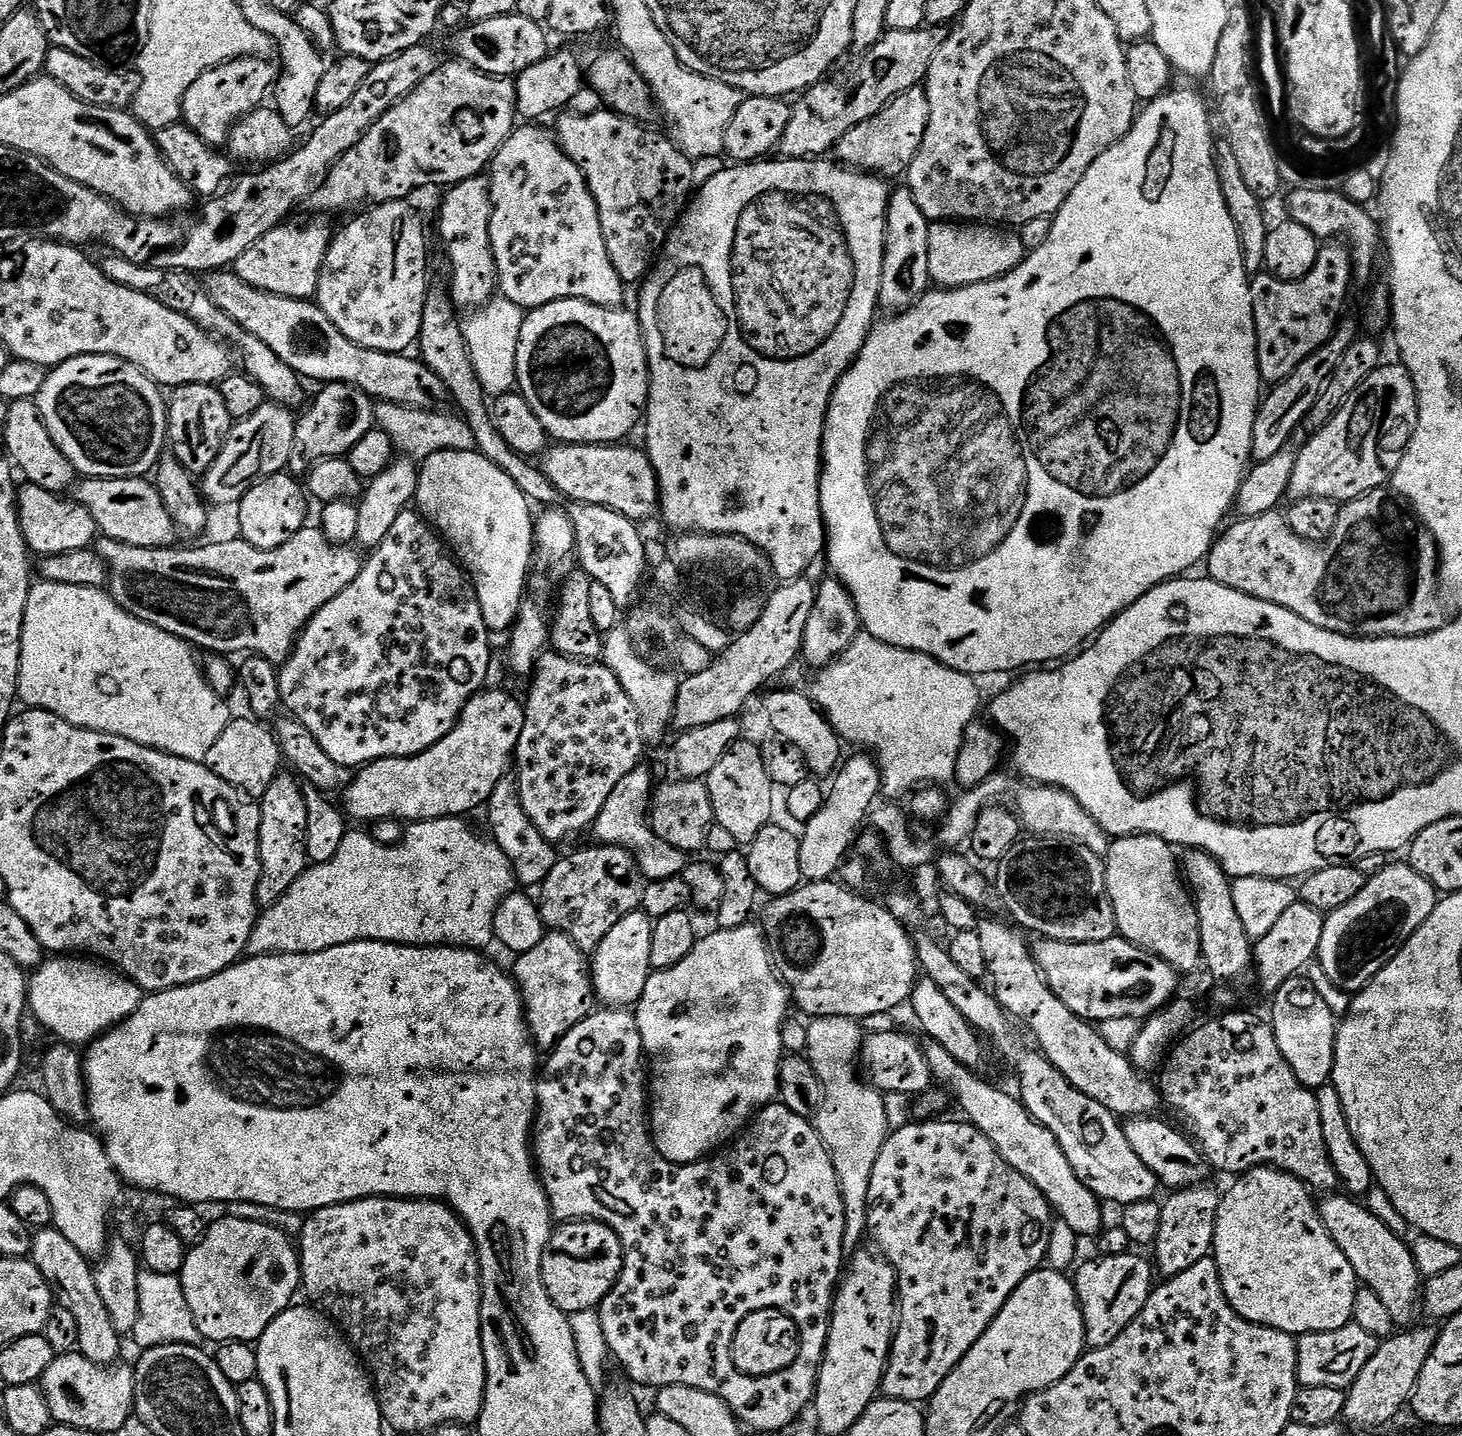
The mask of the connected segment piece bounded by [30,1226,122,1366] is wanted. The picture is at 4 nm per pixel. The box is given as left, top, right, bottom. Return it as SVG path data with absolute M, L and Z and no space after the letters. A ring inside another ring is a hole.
M53 1226L41 1228L33 1235L30 1259L38 1266L42 1278L46 1278L46 1282L52 1287L59 1307L74 1314L78 1322L78 1351L95 1364L115 1365L119 1361L116 1359L120 1356L122 1333L114 1330L114 1322L110 1322L110 1314L102 1303L102 1297L98 1295L98 1286L94 1286L94 1268L89 1257L81 1254L78 1246L74 1246L74 1242L68 1241Z

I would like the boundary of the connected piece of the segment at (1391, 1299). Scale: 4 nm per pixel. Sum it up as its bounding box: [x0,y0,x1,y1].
[1318,1194,1422,1326]

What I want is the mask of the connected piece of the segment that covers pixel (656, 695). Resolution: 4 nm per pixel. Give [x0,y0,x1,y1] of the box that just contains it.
[602,626,677,746]

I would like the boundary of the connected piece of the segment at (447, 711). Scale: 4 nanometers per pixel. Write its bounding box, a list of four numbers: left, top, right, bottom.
[279,510,492,770]

